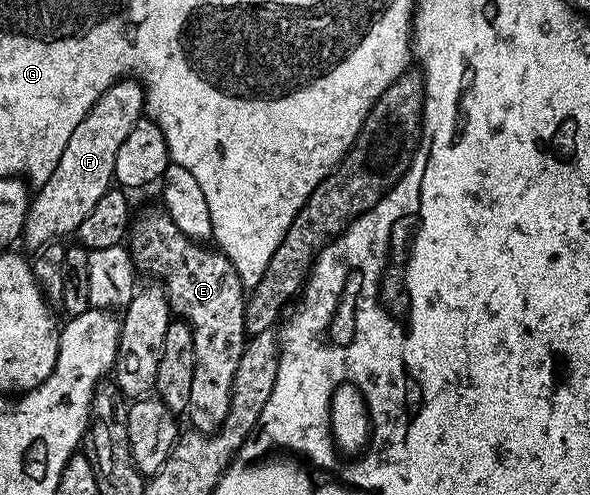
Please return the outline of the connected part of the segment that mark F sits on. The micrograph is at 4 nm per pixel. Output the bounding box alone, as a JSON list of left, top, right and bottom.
[22,78,144,250]

